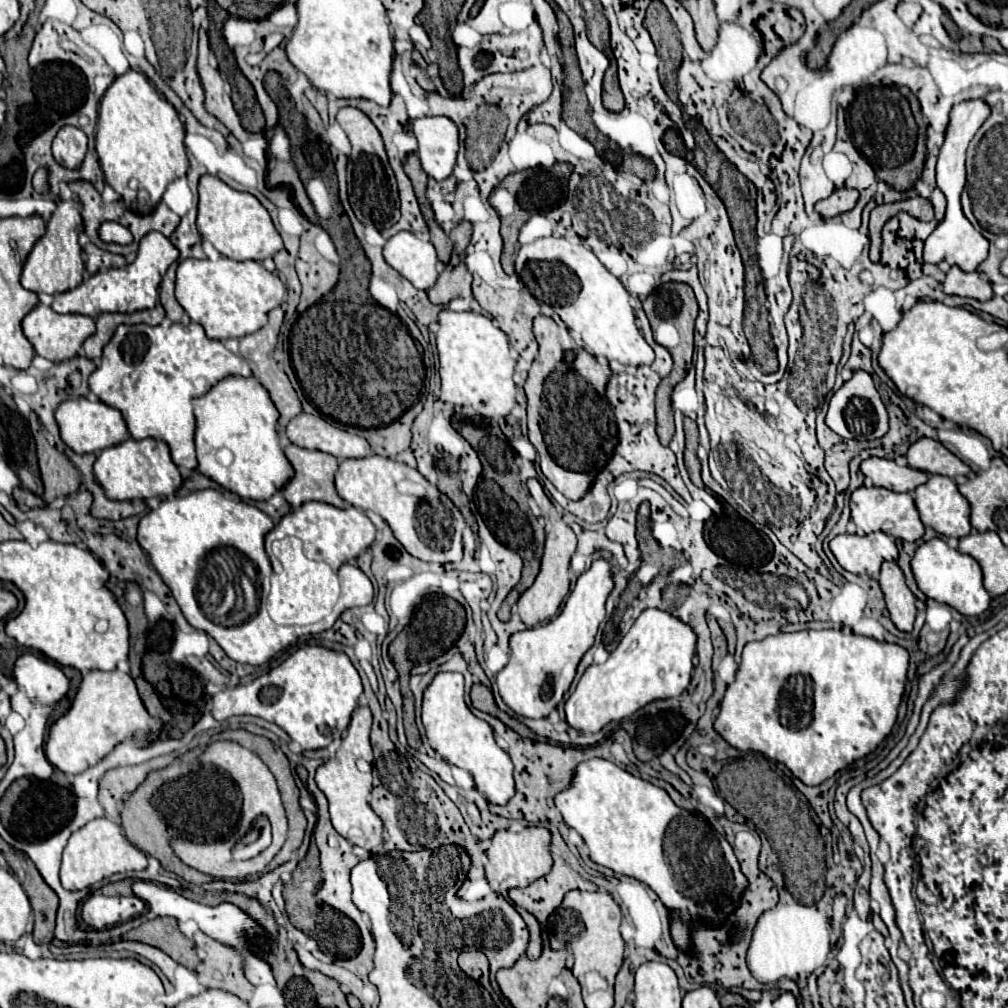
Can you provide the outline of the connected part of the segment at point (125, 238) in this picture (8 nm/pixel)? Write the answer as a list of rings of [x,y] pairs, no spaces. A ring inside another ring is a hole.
[[[104,221],[98,227],[98,235],[102,237],[102,241],[106,243],[120,243],[120,245],[128,245],[132,241],[132,235],[126,227],[116,225],[114,221]]]

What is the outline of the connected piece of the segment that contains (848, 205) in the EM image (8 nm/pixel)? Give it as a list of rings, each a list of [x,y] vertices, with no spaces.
[[[834,189],[834,193],[822,201],[818,201],[816,205],[816,211],[822,215],[822,217],[836,217],[840,213],[846,213],[850,209],[854,209],[858,201],[858,191],[856,189]]]

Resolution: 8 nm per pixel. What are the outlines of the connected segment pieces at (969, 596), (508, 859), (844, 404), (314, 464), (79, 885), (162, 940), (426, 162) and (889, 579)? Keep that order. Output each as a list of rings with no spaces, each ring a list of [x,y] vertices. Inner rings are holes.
[[[934,537],[930,541],[924,541],[914,551],[910,567],[912,567],[912,573],[916,577],[918,589],[926,597],[936,599],[940,603],[946,603],[946,605],[954,607],[962,615],[980,615],[980,613],[984,613],[988,609],[990,595],[986,593],[986,589],[982,585],[980,565],[970,555],[964,555],[964,553],[948,547],[944,539]]]
[[[526,827],[518,833],[496,831],[486,855],[488,855],[486,879],[496,893],[502,893],[506,897],[508,889],[526,887],[526,885],[534,883],[536,879],[544,877],[546,873],[550,873],[550,869],[552,869],[550,831],[544,827]]]
[[[856,371],[850,381],[846,381],[832,397],[826,425],[846,439],[878,439],[888,431],[888,413],[874,387],[872,377],[866,371]]]
[[[288,443],[284,447],[284,455],[286,459],[292,463],[294,467],[294,477],[292,481],[282,489],[282,497],[294,507],[298,509],[300,505],[308,503],[308,501],[320,501],[320,503],[328,503],[328,505],[334,505],[338,509],[346,509],[348,503],[336,493],[334,489],[334,473],[338,469],[338,461],[336,457],[328,455],[328,453],[322,453],[322,451],[310,451],[310,449],[302,449],[302,447],[296,447],[292,443]]]
[[[94,819],[82,829],[78,829],[62,855],[62,869],[60,869],[60,881],[64,889],[68,891],[80,891],[86,887],[92,887],[94,883],[114,875],[114,873],[124,873],[124,871],[142,871],[148,867],[146,853],[140,851],[136,845],[132,845],[122,827],[114,825],[108,819]]]
[[[160,917],[160,919],[146,921],[140,927],[128,931],[126,939],[154,945],[162,949],[166,955],[170,955],[176,963],[186,965],[188,969],[196,969],[198,965],[194,943],[178,931],[178,925],[172,917]],[[184,943],[186,943],[186,949],[184,949]]]
[[[420,117],[412,123],[418,139],[418,157],[422,169],[436,181],[444,181],[456,163],[458,127],[448,117]]]
[[[884,561],[880,569],[880,579],[878,579],[884,597],[886,597],[886,607],[890,611],[890,617],[894,625],[900,631],[912,631],[914,617],[916,617],[916,597],[904,583],[904,573],[894,561]]]

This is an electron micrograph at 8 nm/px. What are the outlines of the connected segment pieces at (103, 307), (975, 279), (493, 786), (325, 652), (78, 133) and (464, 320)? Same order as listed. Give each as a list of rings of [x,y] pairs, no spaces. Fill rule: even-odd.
[[[152,231],[140,241],[140,249],[134,263],[130,263],[124,269],[114,269],[114,271],[108,269],[96,273],[84,279],[76,289],[54,295],[52,309],[56,313],[80,313],[88,317],[98,317],[100,313],[110,313],[110,311],[134,313],[142,309],[152,309],[158,303],[160,281],[168,265],[172,265],[176,259],[178,259],[178,249],[170,243],[170,239],[166,239],[162,233]]]
[[[956,265],[946,273],[946,281],[942,285],[944,285],[944,293],[948,293],[948,295],[972,297],[978,301],[988,301],[992,297],[990,281],[982,279],[982,275],[978,271],[966,273],[966,271],[958,269]]]
[[[438,673],[432,685],[424,693],[422,701],[422,723],[432,749],[442,755],[448,763],[470,771],[476,789],[486,795],[488,803],[506,805],[514,797],[512,761],[494,741],[494,731],[484,719],[478,719],[464,701],[464,677],[462,673]]]
[[[307,644],[294,651],[282,665],[252,683],[234,689],[226,687],[216,693],[212,699],[212,715],[218,721],[232,715],[258,715],[282,727],[302,749],[322,749],[350,725],[360,695],[360,675],[346,655],[338,655],[321,645]],[[246,705],[252,705],[252,711],[238,711],[246,709]]]
[[[76,127],[62,129],[51,147],[56,163],[60,163],[66,169],[80,169],[86,149],[88,149],[86,133]]]
[[[440,311],[440,331],[436,333],[442,393],[440,399],[452,405],[468,405],[484,417],[506,417],[516,405],[514,365],[508,353],[506,335],[480,313]]]

